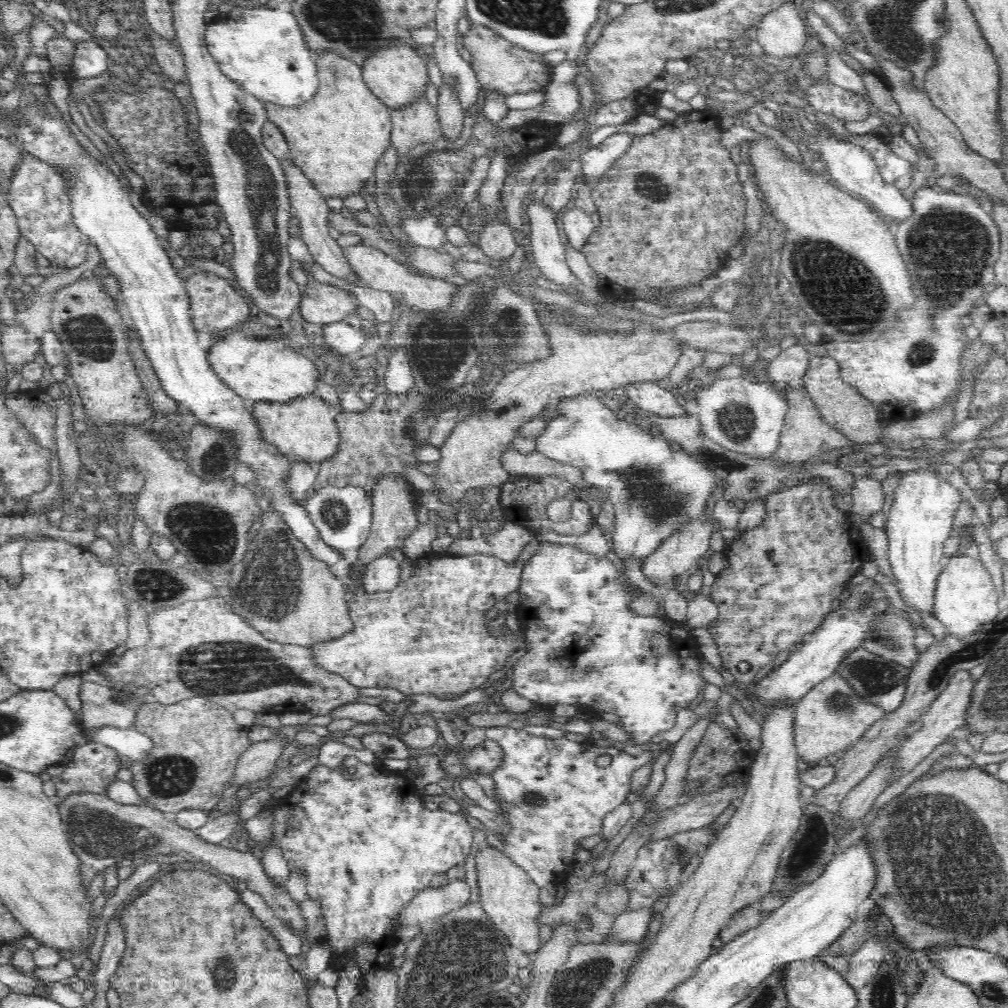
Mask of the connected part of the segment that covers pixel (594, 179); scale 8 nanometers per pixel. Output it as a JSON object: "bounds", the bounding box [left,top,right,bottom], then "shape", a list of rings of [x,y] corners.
{"bounds":[581,134,636,187],"shape":[[[614,134],[601,142],[597,147],[588,148],[581,154],[582,182],[591,187],[597,184],[600,176],[612,166],[612,163],[631,145],[636,134]]]}

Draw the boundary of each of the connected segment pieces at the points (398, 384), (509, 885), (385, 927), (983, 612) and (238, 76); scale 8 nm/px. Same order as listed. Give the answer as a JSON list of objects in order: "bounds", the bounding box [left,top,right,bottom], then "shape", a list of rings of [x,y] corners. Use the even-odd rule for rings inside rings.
[{"bounds":[386,346,414,394],"shape":[[[402,346],[389,358],[386,370],[386,390],[391,394],[407,394],[414,389],[414,378],[406,349]]]},{"bounds":[475,848,541,953],"shape":[[[482,848],[475,855],[478,871],[479,900],[485,913],[495,924],[511,946],[524,953],[536,953],[541,946],[540,888],[528,877],[528,874],[496,848]]]},{"bounds":[268,756,474,979],"shape":[[[347,756],[344,759],[341,769],[332,769],[324,765],[317,764],[310,770],[310,772],[294,787],[294,792],[288,794],[286,798],[282,798],[278,802],[278,798],[274,799],[276,806],[268,812],[274,812],[272,818],[272,840],[278,844],[280,852],[288,862],[288,869],[290,873],[297,871],[304,871],[306,873],[306,888],[307,893],[314,902],[320,902],[322,906],[322,914],[326,920],[326,930],[328,930],[328,946],[332,948],[332,969],[344,970],[350,962],[355,962],[360,968],[361,979],[364,975],[382,972],[389,970],[392,967],[390,960],[392,954],[397,948],[396,945],[396,932],[400,930],[400,924],[396,920],[398,912],[404,910],[421,890],[428,888],[433,876],[437,874],[446,873],[450,868],[465,863],[468,854],[470,854],[474,830],[472,823],[469,819],[459,814],[451,814],[446,810],[428,810],[425,808],[422,795],[416,791],[415,783],[407,777],[404,777],[404,771],[386,770],[384,766],[372,766],[372,763],[364,764],[360,762],[356,756]],[[348,768],[356,768],[356,772],[348,774]]]},{"bounds":[934,554,1003,638],"shape":[[[974,554],[953,555],[944,562],[934,591],[935,617],[944,624],[949,634],[964,638],[974,634],[985,622],[994,620],[1003,603],[994,589],[994,580],[984,563]]]},{"bounds":[206,6,317,108],"shape":[[[239,6],[207,24],[206,48],[222,74],[259,102],[296,108],[317,94],[316,53],[306,48],[305,36],[287,6]]]}]

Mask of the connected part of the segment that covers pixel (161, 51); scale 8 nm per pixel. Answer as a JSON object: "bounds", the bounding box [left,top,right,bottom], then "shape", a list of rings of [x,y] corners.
{"bounds":[147,27,188,83],"shape":[[[152,27],[147,30],[147,36],[149,36],[154,48],[152,58],[156,58],[161,72],[174,83],[184,79],[188,80],[182,53],[178,51],[176,45],[170,43],[168,39],[164,41],[164,37],[154,32]]]}

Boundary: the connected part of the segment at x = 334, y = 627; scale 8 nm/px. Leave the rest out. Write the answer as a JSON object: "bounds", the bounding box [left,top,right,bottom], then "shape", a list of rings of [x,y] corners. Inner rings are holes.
{"bounds":[250,532,354,647],"shape":[[[288,532],[288,542],[292,544],[296,558],[300,562],[300,584],[298,598],[294,600],[294,612],[286,614],[280,620],[250,620],[258,632],[268,640],[278,641],[280,644],[294,644],[303,647],[320,646],[321,643],[332,642],[341,636],[352,634],[354,623],[349,616],[347,584],[340,577],[332,574],[325,562],[320,562],[311,555],[305,544],[302,544],[294,534]]]}

